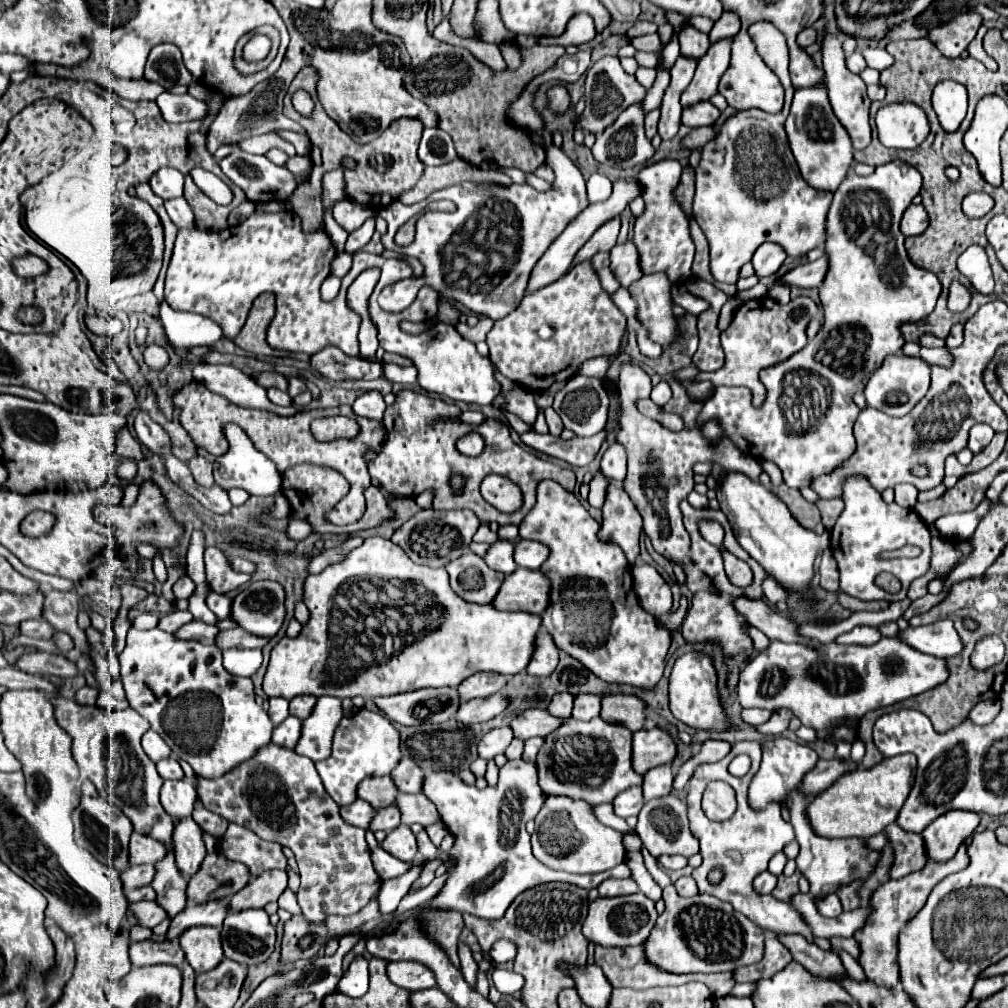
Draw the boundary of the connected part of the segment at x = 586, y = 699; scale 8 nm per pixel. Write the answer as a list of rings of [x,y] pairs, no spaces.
[[[577,694],[574,700],[572,717],[588,721],[594,716],[598,716],[600,714],[600,700],[602,700],[602,696],[598,696],[598,694]]]

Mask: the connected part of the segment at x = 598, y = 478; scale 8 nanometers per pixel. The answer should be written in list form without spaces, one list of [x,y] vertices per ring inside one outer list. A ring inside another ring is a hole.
[[[596,472],[592,482],[590,482],[590,496],[588,496],[588,502],[590,506],[594,508],[602,508],[604,500],[606,500],[606,486],[608,486],[608,478],[602,476],[602,472]]]

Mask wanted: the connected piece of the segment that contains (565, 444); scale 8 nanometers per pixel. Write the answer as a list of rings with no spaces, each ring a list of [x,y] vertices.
[[[530,430],[530,432],[522,434],[520,438],[526,446],[530,446],[538,452],[544,452],[552,458],[564,460],[572,466],[588,466],[594,460],[594,456],[598,454],[600,444],[606,438],[606,430],[602,430],[590,438],[576,436],[572,440],[562,440],[562,438],[554,438],[552,434],[538,434],[538,432]]]

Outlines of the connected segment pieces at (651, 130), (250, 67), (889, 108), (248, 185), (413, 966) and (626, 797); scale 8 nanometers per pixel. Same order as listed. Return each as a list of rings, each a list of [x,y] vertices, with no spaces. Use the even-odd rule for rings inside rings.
[[[656,108],[654,112],[648,112],[645,116],[645,132],[649,140],[652,140],[653,137],[657,134],[657,116],[660,116],[660,110]]]
[[[252,34],[244,36],[244,38],[238,42],[238,46],[236,46],[236,68],[238,68],[242,74],[256,72],[256,70],[260,70],[260,68],[262,68],[262,64],[268,64],[268,58],[260,60],[260,62],[248,62],[248,60],[244,60],[244,56],[242,56],[242,50],[244,50],[244,46],[246,46],[246,42],[248,42],[250,38],[252,38]]]
[[[892,102],[878,110],[878,138],[888,148],[914,150],[928,134],[928,116],[914,102]]]
[[[234,148],[224,160],[220,160],[222,172],[244,190],[246,198],[252,202],[284,202],[292,196],[292,192],[296,190],[298,182],[294,178],[294,174],[288,168],[280,168],[276,164],[272,164],[266,156],[256,156],[256,154],[248,154],[242,152],[240,148]]]
[[[400,960],[400,962],[388,962],[388,978],[406,990],[426,990],[426,988],[434,988],[436,986],[436,978],[434,972],[422,964],[422,962],[414,962],[414,960]]]
[[[634,786],[634,788],[628,788],[628,790],[620,792],[620,794],[614,798],[612,804],[614,804],[614,812],[616,812],[620,818],[638,816],[638,812],[640,812],[642,806],[644,806],[642,788],[640,788],[640,786]]]

